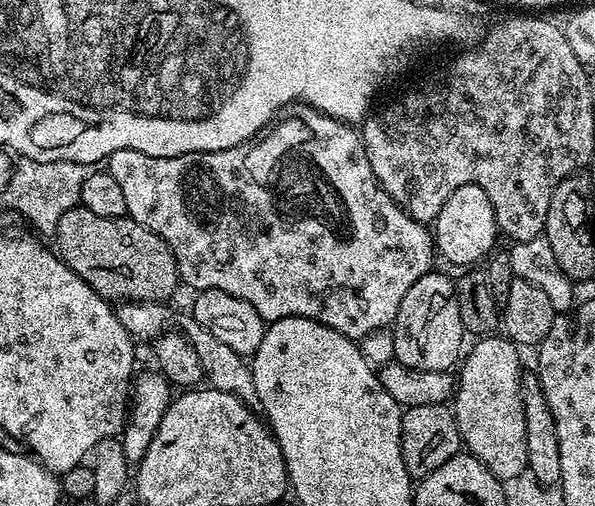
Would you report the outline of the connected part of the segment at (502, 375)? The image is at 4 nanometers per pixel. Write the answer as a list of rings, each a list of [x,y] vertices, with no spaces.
[[[484,335],[477,341],[472,350],[467,350],[454,385],[456,426],[463,448],[504,482],[528,467],[526,415],[520,394],[521,350],[504,335]]]

